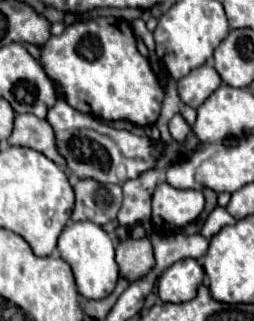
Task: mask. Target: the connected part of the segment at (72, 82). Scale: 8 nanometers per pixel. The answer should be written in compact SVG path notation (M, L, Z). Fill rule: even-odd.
M88 20L68 26L60 36L50 36L42 48L42 66L56 80L72 108L102 120L128 120L150 126L158 120L162 88L154 78L150 62L138 52L136 38L126 22L126 34L108 20Z

